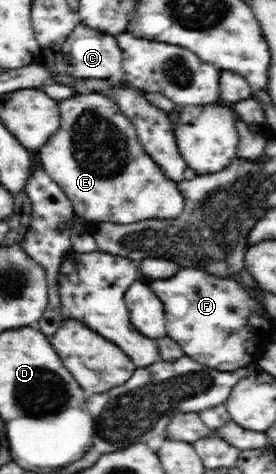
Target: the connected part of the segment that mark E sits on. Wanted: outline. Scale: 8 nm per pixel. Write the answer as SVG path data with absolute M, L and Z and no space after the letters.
M77 93L60 101L61 127L43 148L39 149L39 159L47 175L59 184L73 203L79 218L93 221L111 221L121 225L145 219L173 219L184 210L184 201L179 183L168 178L143 149L137 130L119 106L101 93Z

